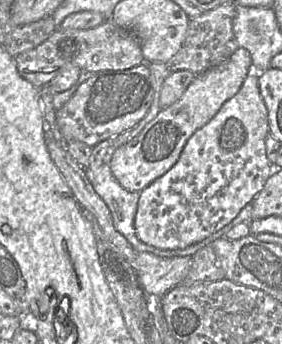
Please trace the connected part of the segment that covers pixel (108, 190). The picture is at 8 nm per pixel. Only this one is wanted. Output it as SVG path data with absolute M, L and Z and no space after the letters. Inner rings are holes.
M105 164L95 171L90 171L88 173L88 179L92 184L95 192L102 198L102 200L105 202L108 209L110 210L115 229L127 239L127 241L131 244L132 248L136 252L149 252L160 257L183 257L192 254L194 252L197 252L200 249L204 248L205 246L211 245L213 241L219 239L222 235L226 236L226 234L234 226L243 222L249 222L251 220L252 203L248 203L229 224L225 225L223 228L219 229L217 232L213 233L203 241L200 241L183 249L175 249L175 250L158 249L141 242L135 232L134 219L137 212L140 192L131 192L123 188L112 174L109 164Z

